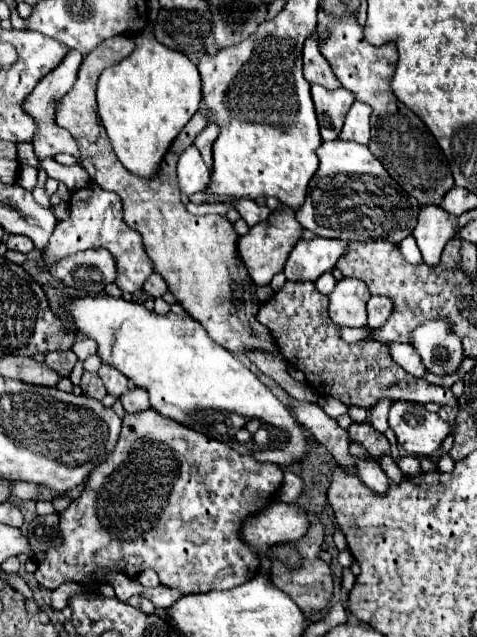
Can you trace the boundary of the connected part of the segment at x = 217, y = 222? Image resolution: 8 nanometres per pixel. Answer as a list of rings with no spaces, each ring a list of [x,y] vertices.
[[[113,36],[109,40],[103,40],[91,54],[87,54],[83,58],[73,88],[59,102],[57,124],[61,128],[67,128],[75,136],[81,152],[79,164],[87,170],[91,180],[97,186],[121,196],[125,224],[141,234],[143,248],[153,262],[155,272],[163,276],[169,292],[185,308],[185,312],[201,322],[207,334],[229,352],[239,354],[247,350],[263,350],[273,354],[279,348],[269,328],[261,326],[255,318],[259,310],[259,300],[255,296],[257,286],[253,284],[249,274],[243,272],[243,264],[237,256],[237,234],[231,222],[225,216],[191,216],[181,202],[175,164],[181,152],[189,148],[197,134],[209,124],[209,118],[197,112],[189,120],[189,124],[175,138],[167,156],[163,158],[155,180],[145,180],[131,174],[125,166],[121,166],[111,148],[109,136],[97,114],[97,78],[105,68],[127,58],[133,48],[133,36]]]

